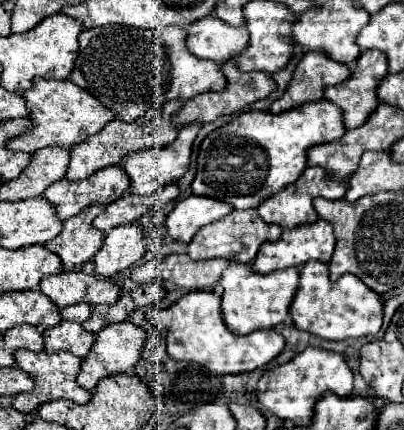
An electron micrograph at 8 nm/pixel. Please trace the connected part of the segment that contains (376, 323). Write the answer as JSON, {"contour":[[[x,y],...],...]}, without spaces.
{"contour":[[[308,261],[300,271],[300,283],[290,305],[290,315],[294,325],[302,331],[314,333],[322,339],[348,339],[348,337],[366,337],[376,335],[382,327],[384,305],[378,293],[366,289],[362,281],[354,275],[340,277],[338,281],[330,281],[328,265],[318,261]]]}

